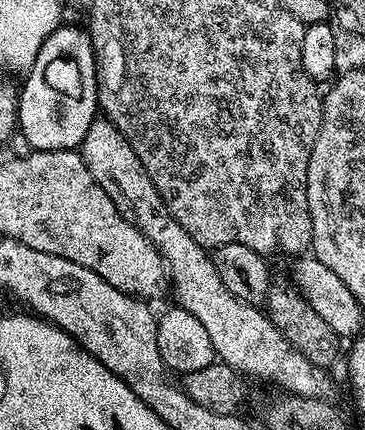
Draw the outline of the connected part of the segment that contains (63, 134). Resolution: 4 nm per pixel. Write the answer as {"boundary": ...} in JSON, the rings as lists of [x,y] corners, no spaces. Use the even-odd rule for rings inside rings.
{"boundary":[[[61,25],[44,41],[37,52],[24,83],[19,88],[18,131],[23,135],[31,150],[66,150],[79,148],[88,133],[88,128],[97,120],[100,109],[98,103],[98,73],[94,48],[89,32],[85,29]]]}

